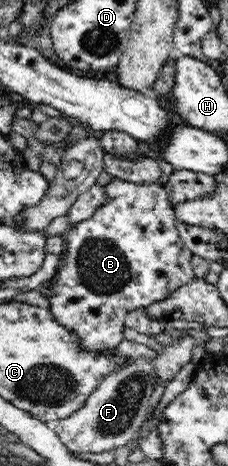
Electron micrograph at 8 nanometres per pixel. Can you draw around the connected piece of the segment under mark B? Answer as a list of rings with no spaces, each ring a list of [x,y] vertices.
[[[114,178],[110,183],[105,185],[105,187],[108,201],[106,201],[96,213],[93,213],[85,220],[75,223],[74,227],[68,230],[64,235],[66,253],[65,265],[58,273],[54,288],[48,293],[48,308],[51,310],[51,314],[55,317],[56,321],[60,322],[60,325],[68,325],[68,329],[72,329],[71,332],[75,333],[76,337],[80,337],[79,344],[84,345],[84,349],[115,349],[116,346],[125,339],[122,335],[122,331],[124,331],[126,315],[128,315],[132,309],[143,309],[155,301],[163,300],[166,296],[172,295],[179,287],[195,279],[191,265],[193,253],[186,247],[184,240],[180,237],[176,220],[174,220],[175,214],[173,213],[173,209],[171,209],[168,193],[165,191],[163,182],[160,181],[158,184],[141,184]]]

